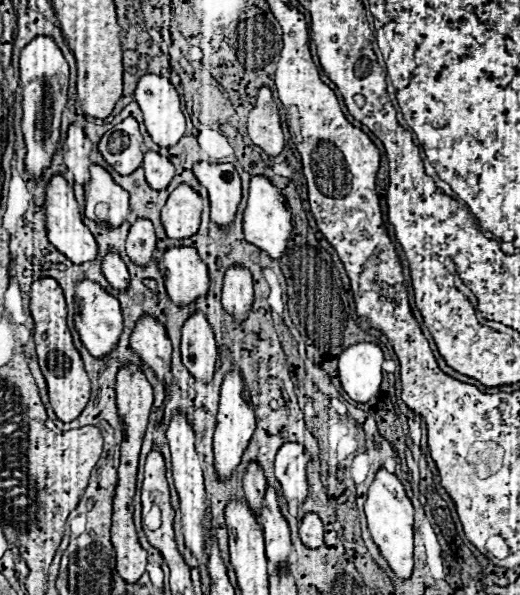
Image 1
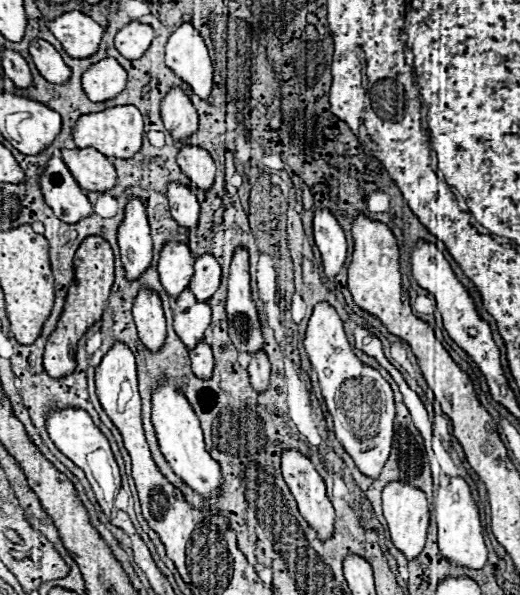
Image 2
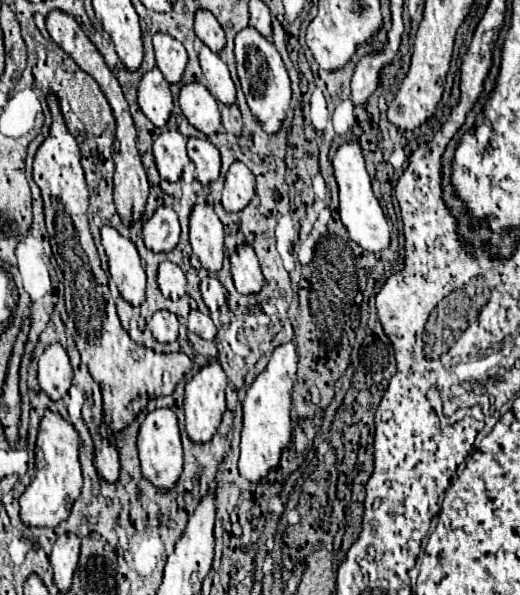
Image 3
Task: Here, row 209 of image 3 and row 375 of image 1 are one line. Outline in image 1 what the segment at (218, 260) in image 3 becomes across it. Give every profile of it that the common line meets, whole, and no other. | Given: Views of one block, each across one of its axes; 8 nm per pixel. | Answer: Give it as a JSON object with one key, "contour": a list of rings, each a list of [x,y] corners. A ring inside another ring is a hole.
{"contour":[[[192,312],[182,326],[182,364],[198,380],[210,382],[216,364],[216,342],[210,324],[202,312]]]}

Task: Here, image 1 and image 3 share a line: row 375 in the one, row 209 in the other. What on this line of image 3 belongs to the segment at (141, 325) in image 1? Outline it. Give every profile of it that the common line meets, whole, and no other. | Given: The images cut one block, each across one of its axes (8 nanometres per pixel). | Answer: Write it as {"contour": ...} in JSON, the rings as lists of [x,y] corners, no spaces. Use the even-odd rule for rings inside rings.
{"contour":[[[160,206],[142,226],[144,244],[154,252],[170,252],[180,238],[178,216],[172,208]]]}

